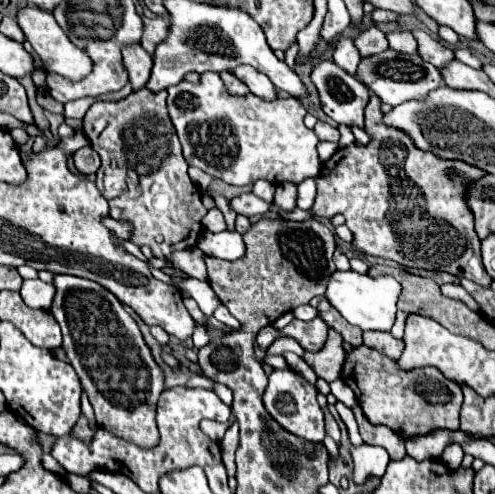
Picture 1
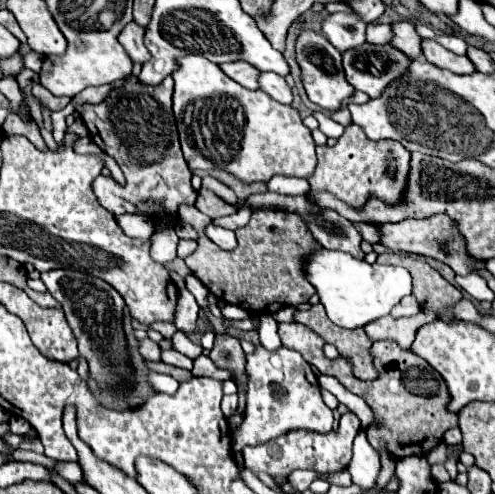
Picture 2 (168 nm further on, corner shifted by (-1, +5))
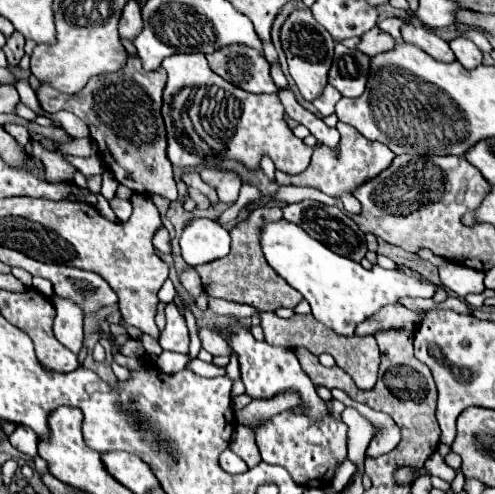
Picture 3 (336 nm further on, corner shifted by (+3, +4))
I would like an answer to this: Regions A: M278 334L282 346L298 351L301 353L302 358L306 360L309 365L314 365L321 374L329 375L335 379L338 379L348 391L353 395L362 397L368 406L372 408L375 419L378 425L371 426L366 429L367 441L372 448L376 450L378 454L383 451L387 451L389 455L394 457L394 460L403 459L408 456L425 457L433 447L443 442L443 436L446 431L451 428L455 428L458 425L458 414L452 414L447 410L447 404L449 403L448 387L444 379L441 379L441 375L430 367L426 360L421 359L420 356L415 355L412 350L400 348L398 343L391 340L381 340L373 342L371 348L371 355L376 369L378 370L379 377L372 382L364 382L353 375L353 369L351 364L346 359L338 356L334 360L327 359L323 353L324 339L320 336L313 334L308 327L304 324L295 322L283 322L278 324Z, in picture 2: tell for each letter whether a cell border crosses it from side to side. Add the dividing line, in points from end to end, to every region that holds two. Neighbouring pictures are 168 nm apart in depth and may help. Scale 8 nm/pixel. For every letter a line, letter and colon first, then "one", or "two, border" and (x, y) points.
A: one

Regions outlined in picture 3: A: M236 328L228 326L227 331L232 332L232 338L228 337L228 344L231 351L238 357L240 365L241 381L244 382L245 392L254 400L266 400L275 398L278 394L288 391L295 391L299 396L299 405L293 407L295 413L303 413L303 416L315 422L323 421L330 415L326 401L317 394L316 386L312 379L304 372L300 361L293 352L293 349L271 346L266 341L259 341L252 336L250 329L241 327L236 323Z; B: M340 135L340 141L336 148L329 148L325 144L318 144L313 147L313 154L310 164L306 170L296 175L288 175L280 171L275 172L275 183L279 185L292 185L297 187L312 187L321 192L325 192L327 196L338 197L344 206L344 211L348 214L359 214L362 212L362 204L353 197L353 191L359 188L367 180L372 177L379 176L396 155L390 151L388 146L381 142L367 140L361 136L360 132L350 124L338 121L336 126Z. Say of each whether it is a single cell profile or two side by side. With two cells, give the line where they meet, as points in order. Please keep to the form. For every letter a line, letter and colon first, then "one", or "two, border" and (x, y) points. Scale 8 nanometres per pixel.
A: one
B: one

